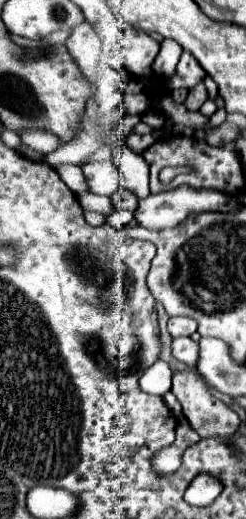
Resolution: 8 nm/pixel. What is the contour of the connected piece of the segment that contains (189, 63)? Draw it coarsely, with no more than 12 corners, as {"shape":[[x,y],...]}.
{"shape":[[182,52],[172,88],[194,88],[206,72]]}

